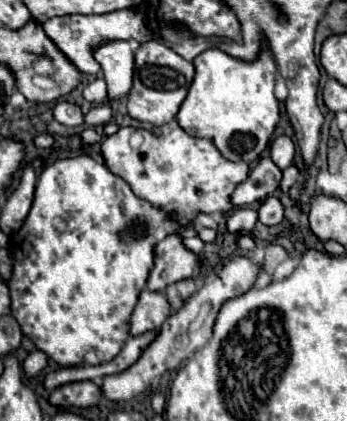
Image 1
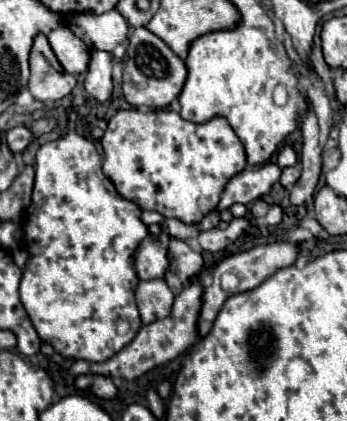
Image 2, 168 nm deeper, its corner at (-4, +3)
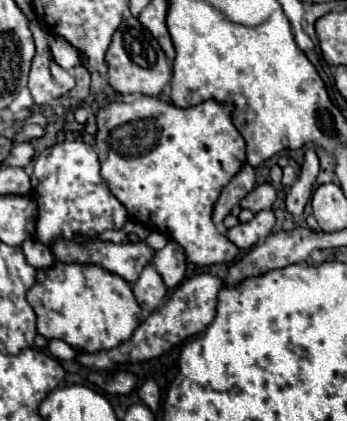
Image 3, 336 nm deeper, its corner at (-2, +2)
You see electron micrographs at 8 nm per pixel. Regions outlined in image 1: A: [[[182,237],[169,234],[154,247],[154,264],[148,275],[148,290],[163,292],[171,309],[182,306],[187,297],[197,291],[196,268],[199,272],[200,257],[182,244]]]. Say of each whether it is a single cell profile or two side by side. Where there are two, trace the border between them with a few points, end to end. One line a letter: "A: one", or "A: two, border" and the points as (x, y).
A: two, border (195, 278), (190, 276), (174, 281), (164, 290), (165, 292)

